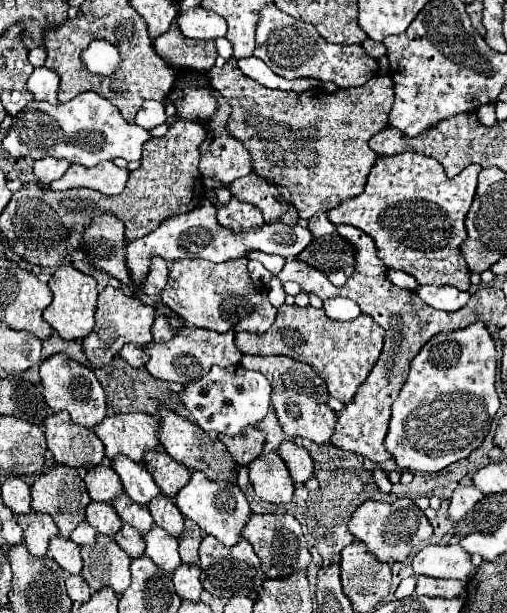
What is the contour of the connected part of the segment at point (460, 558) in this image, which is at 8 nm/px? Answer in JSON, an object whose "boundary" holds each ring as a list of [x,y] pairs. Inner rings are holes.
{"boundary":[[[426,545],[412,559],[414,575],[468,581],[476,569],[460,545]]]}

